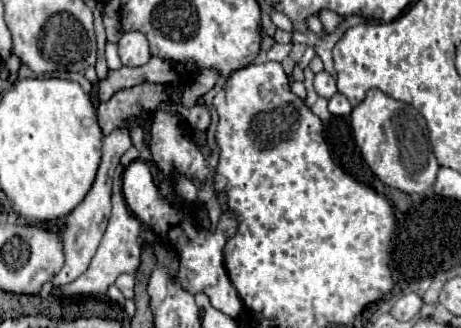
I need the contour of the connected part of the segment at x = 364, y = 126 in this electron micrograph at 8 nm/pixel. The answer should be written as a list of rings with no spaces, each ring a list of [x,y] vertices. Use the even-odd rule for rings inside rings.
[[[374,88],[366,94],[364,102],[352,110],[350,118],[354,140],[360,146],[366,164],[384,184],[406,194],[422,194],[436,182],[440,166],[426,136],[426,120],[414,106],[398,102]]]

